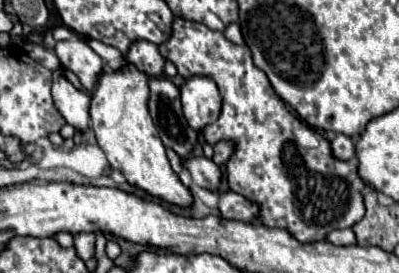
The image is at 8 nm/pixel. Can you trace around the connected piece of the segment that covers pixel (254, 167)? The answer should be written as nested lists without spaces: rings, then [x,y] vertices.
[[[177,17],[171,37],[163,45],[159,45],[159,51],[165,59],[175,63],[181,77],[187,79],[187,77],[195,77],[195,75],[207,75],[219,85],[219,93],[221,93],[221,101],[223,101],[221,115],[215,123],[211,123],[203,129],[203,137],[207,143],[217,143],[217,141],[227,141],[227,139],[237,143],[235,153],[227,161],[229,187],[235,193],[247,197],[249,201],[255,201],[261,205],[259,219],[263,221],[263,225],[287,229],[299,241],[313,241],[313,239],[325,241],[325,237],[327,237],[327,233],[331,233],[331,229],[353,227],[365,215],[363,197],[361,197],[361,189],[365,183],[357,175],[357,165],[349,163],[349,161],[333,159],[327,139],[321,139],[319,147],[315,147],[315,149],[305,149],[299,145],[295,147],[293,133],[295,133],[295,129],[305,127],[305,123],[289,111],[287,103],[281,97],[277,97],[277,93],[273,91],[267,75],[253,65],[251,49],[247,45],[235,45],[235,43],[227,41],[221,31],[213,31],[213,29],[205,27],[203,23],[195,23],[195,21]]]

